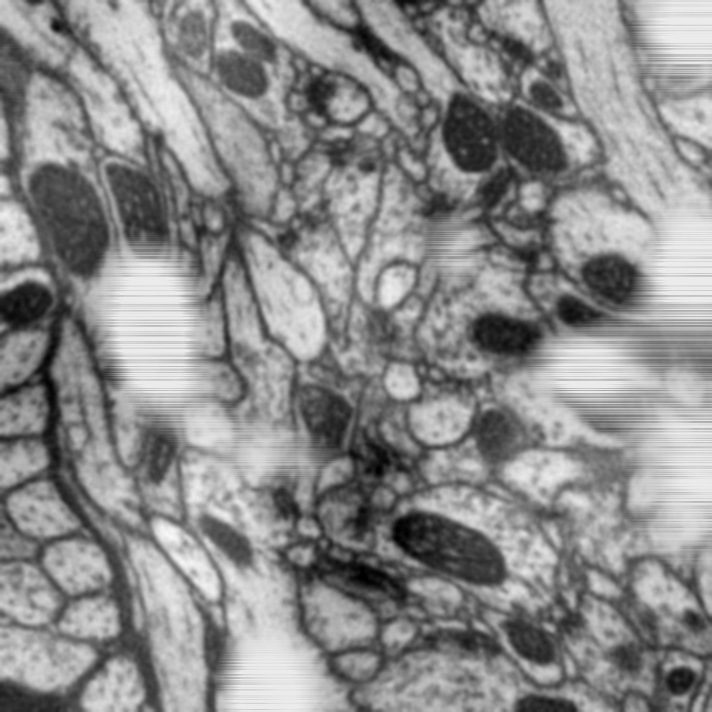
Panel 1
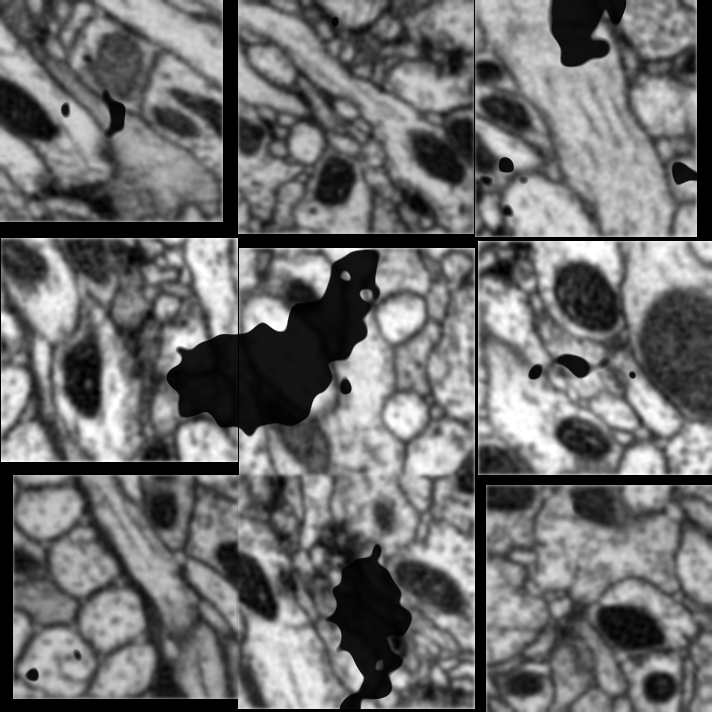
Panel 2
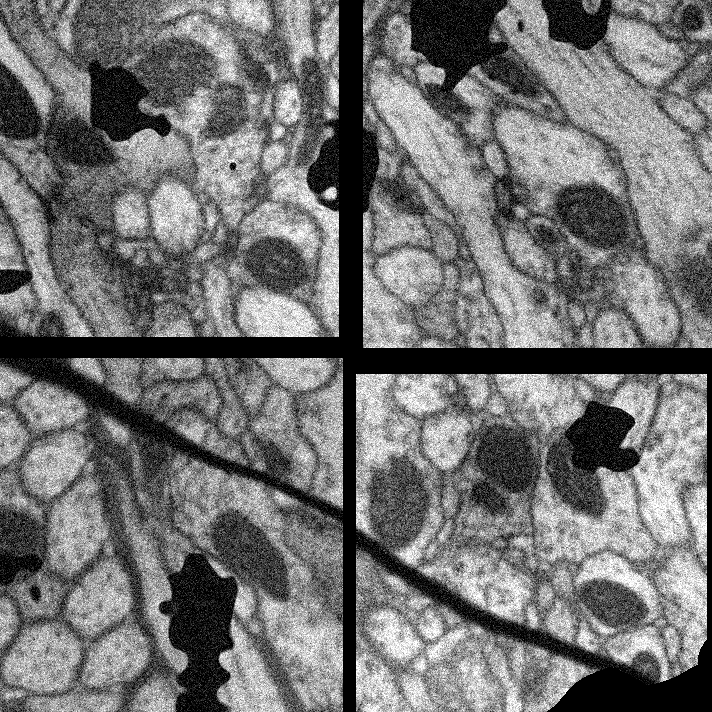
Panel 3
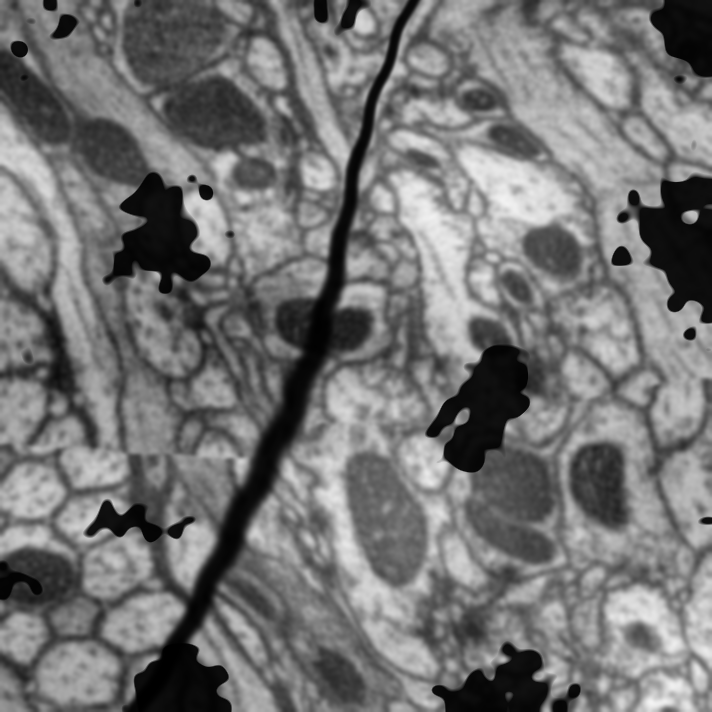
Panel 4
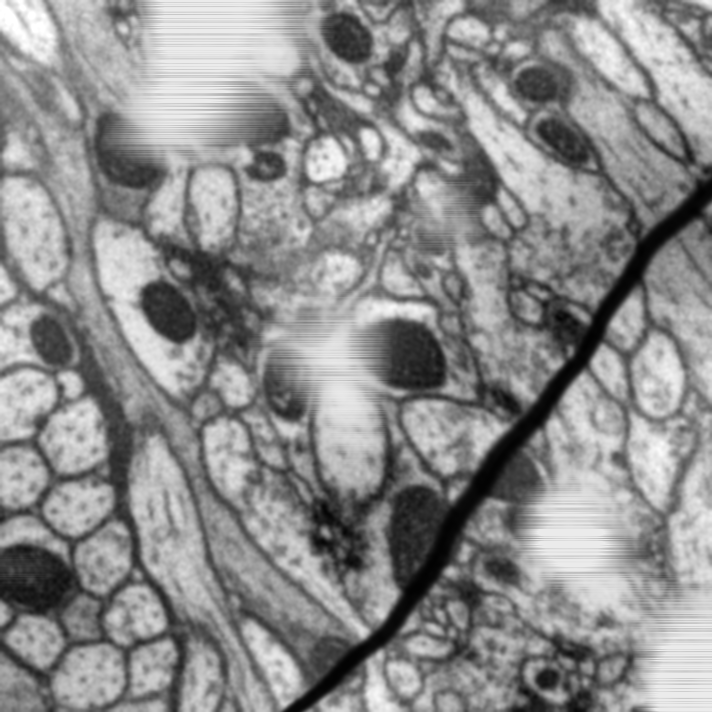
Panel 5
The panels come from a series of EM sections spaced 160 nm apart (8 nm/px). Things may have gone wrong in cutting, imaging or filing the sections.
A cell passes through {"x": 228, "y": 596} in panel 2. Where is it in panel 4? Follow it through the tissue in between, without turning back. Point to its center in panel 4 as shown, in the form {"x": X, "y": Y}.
{"x": 240, "y": 625}

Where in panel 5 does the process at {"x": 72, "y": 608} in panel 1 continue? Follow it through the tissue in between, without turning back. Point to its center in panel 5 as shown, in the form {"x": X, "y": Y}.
{"x": 153, "y": 667}

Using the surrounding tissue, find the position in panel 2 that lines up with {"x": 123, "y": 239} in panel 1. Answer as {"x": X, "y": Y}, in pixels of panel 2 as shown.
{"x": 75, "y": 274}

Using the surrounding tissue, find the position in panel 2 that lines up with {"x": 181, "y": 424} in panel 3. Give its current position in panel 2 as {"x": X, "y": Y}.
{"x": 206, "y": 425}

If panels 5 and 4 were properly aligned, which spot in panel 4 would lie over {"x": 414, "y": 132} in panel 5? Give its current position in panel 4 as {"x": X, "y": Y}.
{"x": 378, "y": 140}

